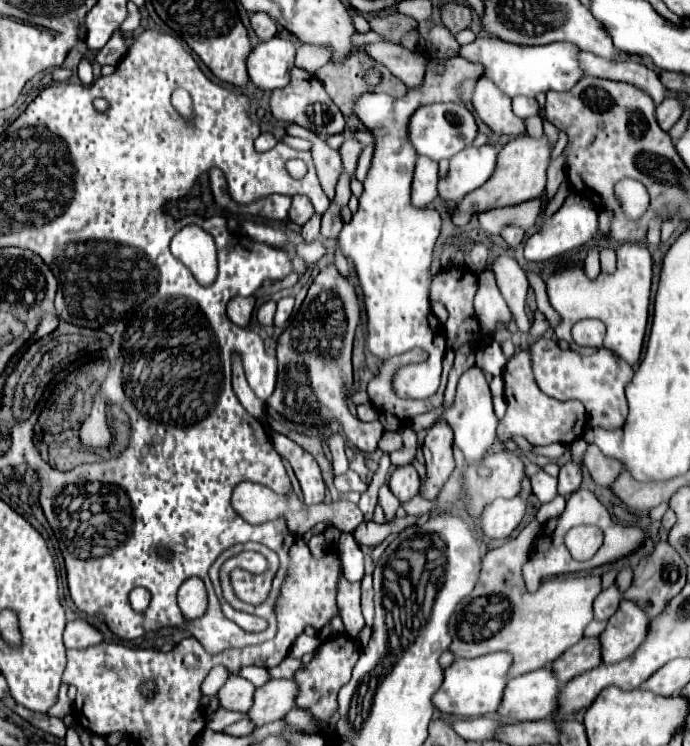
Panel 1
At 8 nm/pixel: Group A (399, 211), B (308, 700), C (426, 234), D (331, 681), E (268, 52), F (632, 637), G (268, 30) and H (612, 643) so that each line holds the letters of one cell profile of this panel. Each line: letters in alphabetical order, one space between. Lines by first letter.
A C
B D
E
F H
G

